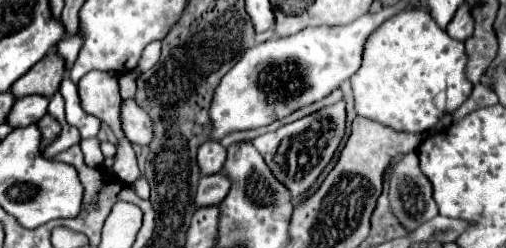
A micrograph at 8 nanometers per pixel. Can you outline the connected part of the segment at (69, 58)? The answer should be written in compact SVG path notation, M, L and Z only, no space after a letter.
M79 33L75 37L65 37L57 45L57 53L65 59L65 71L69 71L73 67L73 61L75 61L79 49L81 49L81 35Z

